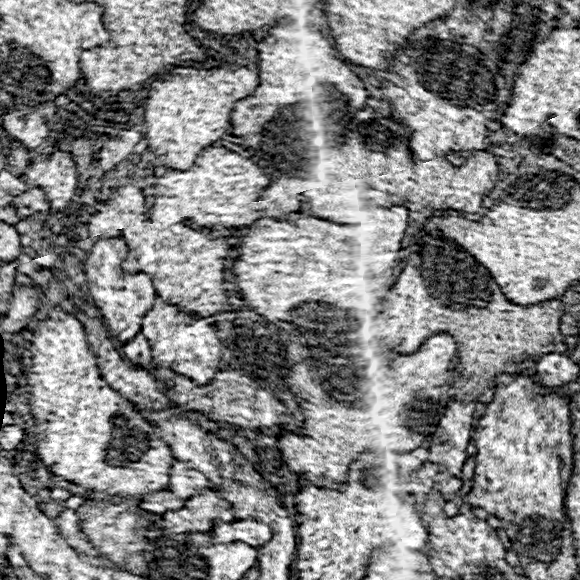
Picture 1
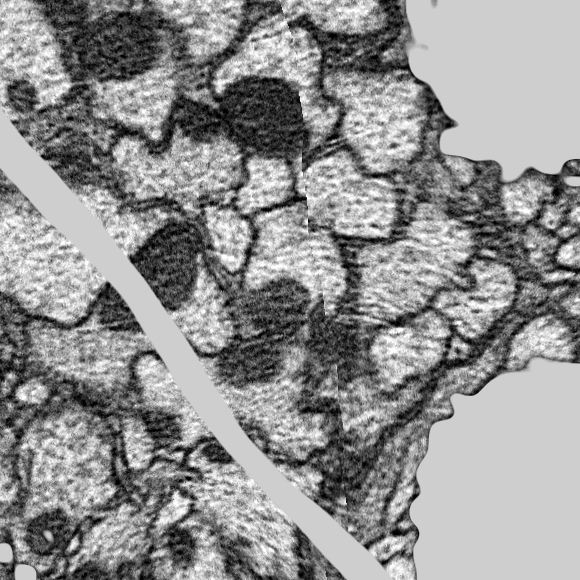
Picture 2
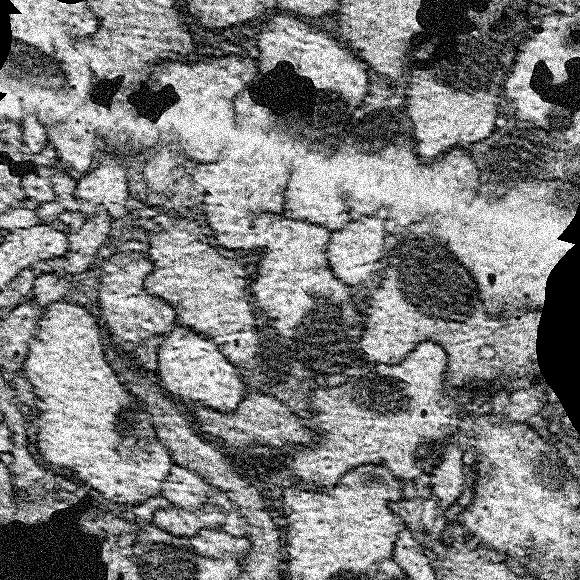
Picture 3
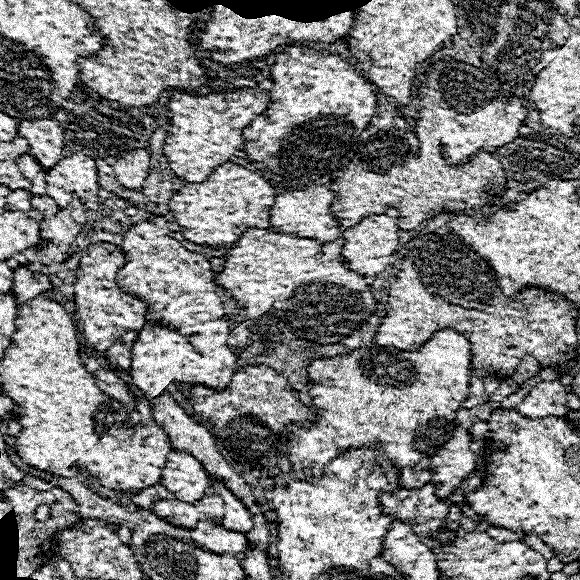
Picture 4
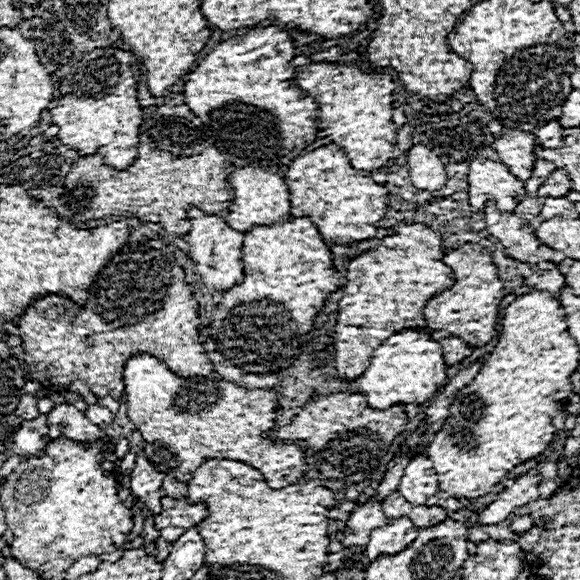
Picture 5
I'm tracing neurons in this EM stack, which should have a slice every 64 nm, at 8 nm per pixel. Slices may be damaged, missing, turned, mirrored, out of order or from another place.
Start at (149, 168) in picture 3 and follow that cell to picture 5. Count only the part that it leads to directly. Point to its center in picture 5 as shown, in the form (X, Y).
(426, 172)

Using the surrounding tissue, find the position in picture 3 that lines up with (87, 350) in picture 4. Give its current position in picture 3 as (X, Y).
(113, 350)

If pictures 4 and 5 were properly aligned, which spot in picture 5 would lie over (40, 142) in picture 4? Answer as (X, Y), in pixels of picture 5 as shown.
(519, 148)

